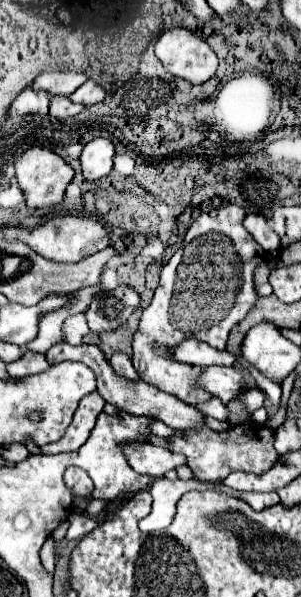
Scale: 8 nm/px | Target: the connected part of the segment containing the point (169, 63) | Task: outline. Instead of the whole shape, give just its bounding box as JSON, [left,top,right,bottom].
[155,27,217,85]

